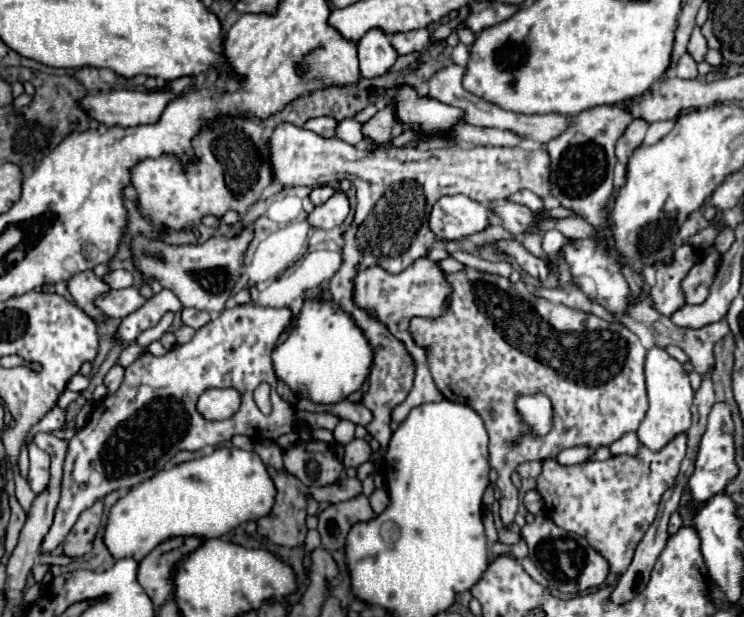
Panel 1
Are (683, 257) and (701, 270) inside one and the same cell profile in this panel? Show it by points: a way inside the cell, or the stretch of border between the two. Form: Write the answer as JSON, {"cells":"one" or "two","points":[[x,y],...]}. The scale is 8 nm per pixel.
{"cells":"two","points":[[685,304],[684,292],[680,283],[685,274],[688,274],[692,265],[697,261],[699,253]]}

